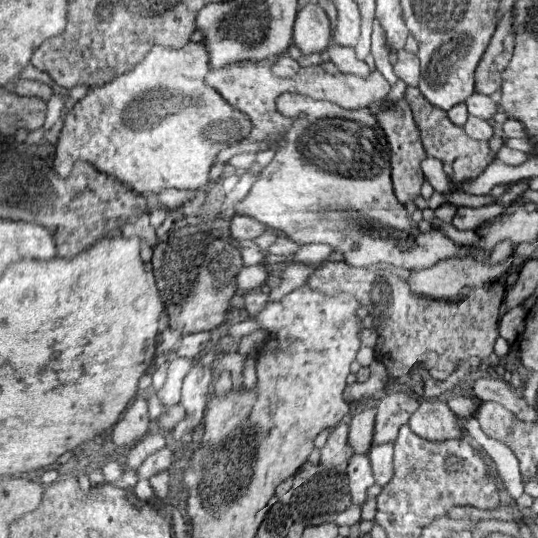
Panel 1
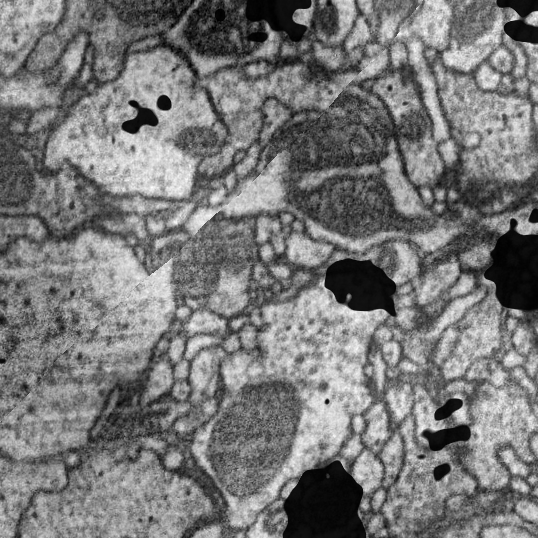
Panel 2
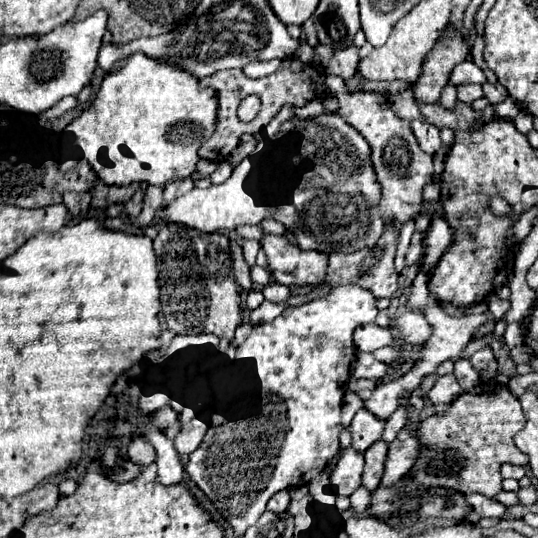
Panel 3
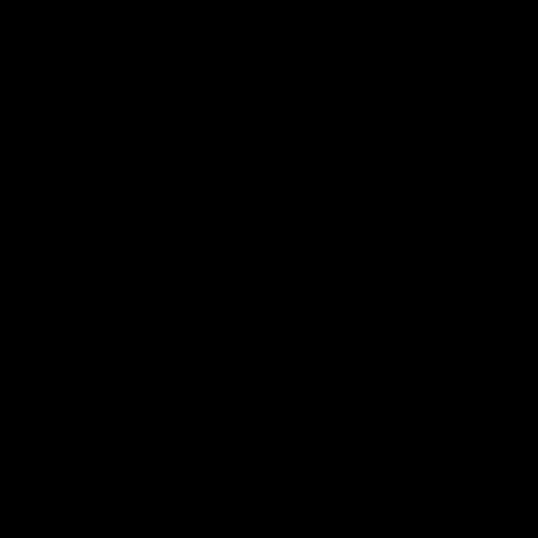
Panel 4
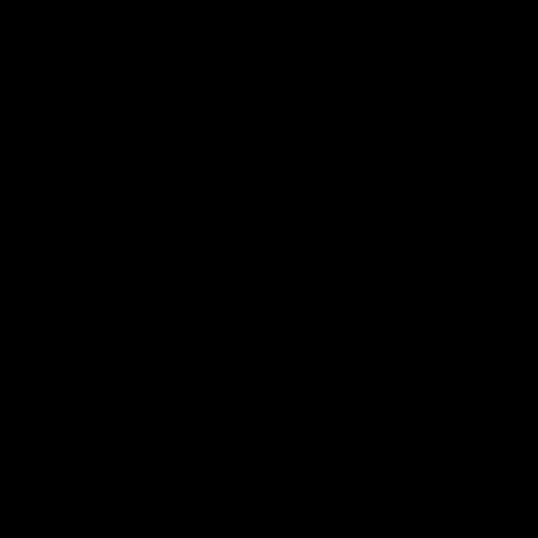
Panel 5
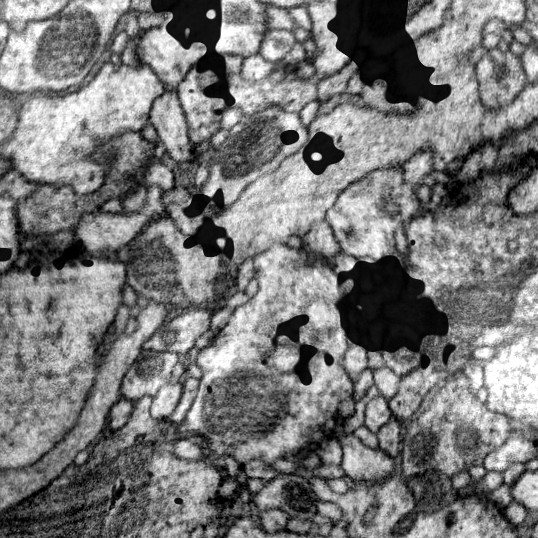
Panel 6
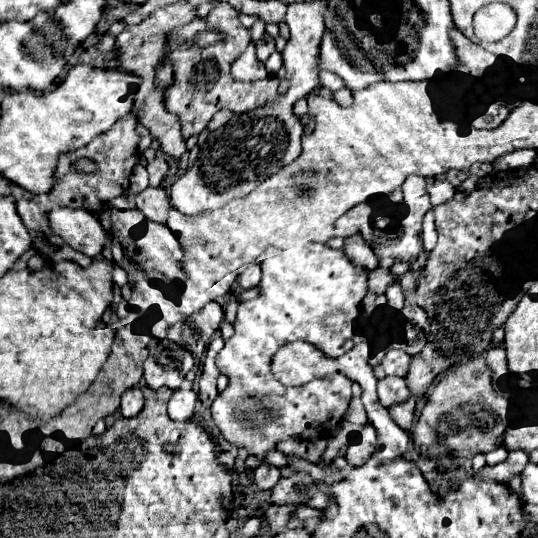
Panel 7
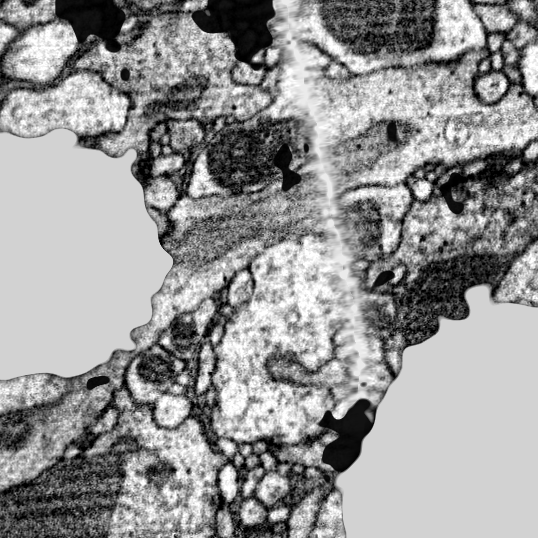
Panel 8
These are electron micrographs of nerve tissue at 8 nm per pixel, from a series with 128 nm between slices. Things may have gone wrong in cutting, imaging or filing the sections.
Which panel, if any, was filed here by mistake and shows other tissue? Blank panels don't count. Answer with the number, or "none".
none

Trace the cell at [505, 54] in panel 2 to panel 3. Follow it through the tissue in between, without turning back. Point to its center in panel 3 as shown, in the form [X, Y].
[470, 73]

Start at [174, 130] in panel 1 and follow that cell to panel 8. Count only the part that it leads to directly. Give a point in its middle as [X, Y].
[32, 124]

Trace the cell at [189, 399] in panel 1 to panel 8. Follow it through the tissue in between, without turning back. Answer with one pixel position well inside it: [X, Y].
[171, 411]

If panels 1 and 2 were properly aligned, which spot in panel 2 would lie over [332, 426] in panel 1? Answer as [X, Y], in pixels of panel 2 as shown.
[360, 417]

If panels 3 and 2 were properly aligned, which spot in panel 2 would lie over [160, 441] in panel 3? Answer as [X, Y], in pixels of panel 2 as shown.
[166, 415]

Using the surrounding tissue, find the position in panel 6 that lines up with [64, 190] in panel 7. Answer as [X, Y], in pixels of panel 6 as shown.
[54, 185]

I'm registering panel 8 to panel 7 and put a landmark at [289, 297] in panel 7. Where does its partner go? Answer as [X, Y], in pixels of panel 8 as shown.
[278, 302]

